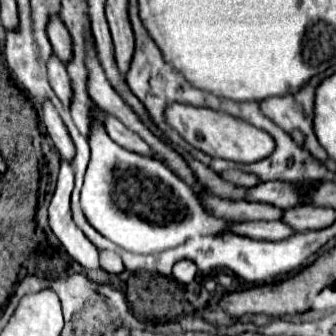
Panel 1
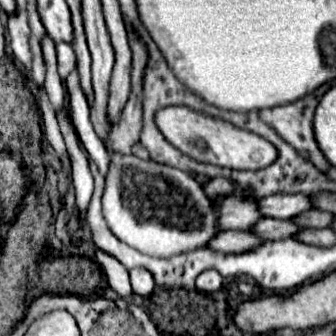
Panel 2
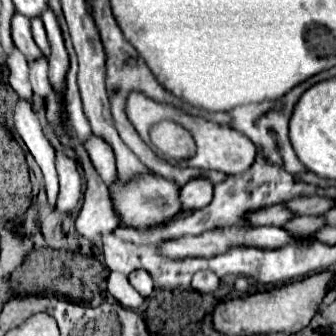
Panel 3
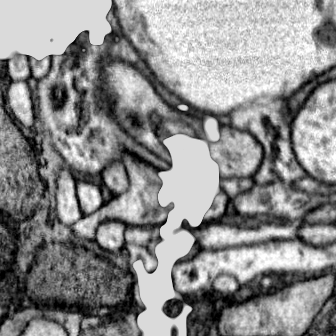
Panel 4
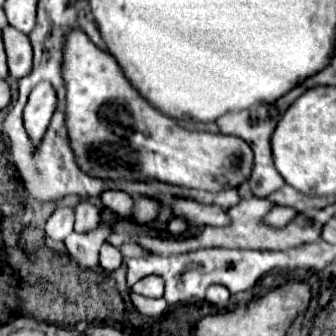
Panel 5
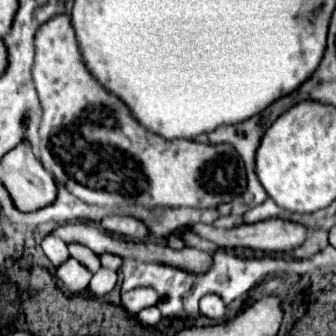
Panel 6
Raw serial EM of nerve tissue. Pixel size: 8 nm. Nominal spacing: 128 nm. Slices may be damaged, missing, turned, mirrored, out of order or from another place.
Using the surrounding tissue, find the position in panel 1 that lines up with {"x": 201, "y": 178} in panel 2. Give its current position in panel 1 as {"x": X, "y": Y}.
{"x": 187, "y": 172}

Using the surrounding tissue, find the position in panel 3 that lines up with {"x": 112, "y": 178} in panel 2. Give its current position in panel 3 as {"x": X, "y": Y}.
{"x": 98, "y": 172}

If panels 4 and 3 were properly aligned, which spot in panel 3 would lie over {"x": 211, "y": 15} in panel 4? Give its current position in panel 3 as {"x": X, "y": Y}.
{"x": 200, "y": 18}

